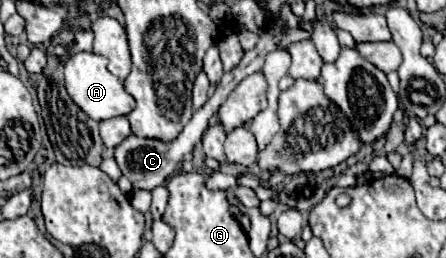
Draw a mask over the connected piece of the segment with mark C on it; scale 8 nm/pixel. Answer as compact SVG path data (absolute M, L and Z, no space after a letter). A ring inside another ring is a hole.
M272 27L270 31L262 33L260 35L260 41L256 43L256 47L252 51L246 51L240 65L228 73L224 73L220 85L216 87L214 95L206 101L206 105L198 111L194 111L192 119L188 121L188 125L182 129L182 133L172 139L172 141L160 141L160 139L148 139L148 137L136 137L136 135L130 135L126 137L118 147L116 147L116 163L118 167L122 169L124 177L130 179L132 187L134 189L146 189L146 191L152 191L154 187L158 185L164 185L164 181L174 175L180 167L180 161L192 153L192 149L200 143L204 131L208 129L208 123L212 119L212 115L218 111L218 107L226 101L226 97L230 95L230 91L248 75L256 73L256 71L262 71L262 65L264 65L264 57L266 53L270 51L276 51L276 49L284 49L284 47L290 47L292 43L298 43L298 41L304 41L304 39L310 39L310 31L306 29L288 29L288 27Z

